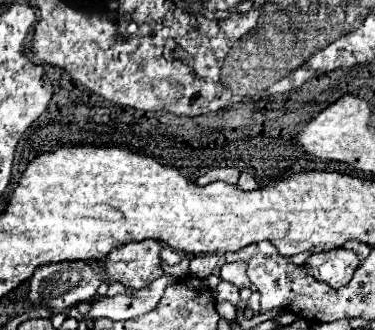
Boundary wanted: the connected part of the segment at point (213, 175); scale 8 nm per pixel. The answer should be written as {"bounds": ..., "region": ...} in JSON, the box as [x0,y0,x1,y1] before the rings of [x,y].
{"bounds":[197,167,239,185],"region":[[[225,167],[225,169],[209,169],[205,175],[201,175],[197,179],[199,185],[207,185],[207,183],[213,183],[213,181],[225,181],[225,183],[237,183],[239,179],[239,169],[231,169],[231,167]]]}

